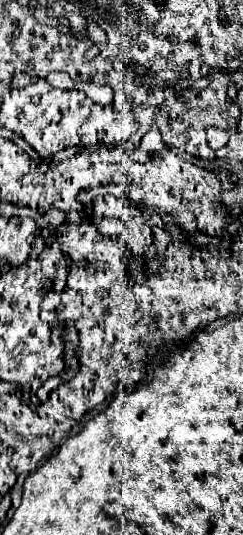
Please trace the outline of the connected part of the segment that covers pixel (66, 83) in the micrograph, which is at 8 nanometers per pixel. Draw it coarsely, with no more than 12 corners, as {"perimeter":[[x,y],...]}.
{"perimeter":[[51,72],[45,80],[54,88],[71,89],[75,82],[67,73]]}

